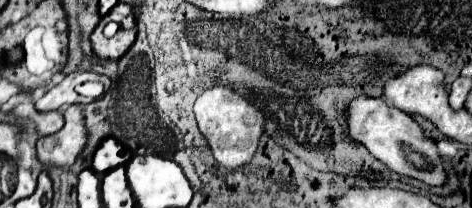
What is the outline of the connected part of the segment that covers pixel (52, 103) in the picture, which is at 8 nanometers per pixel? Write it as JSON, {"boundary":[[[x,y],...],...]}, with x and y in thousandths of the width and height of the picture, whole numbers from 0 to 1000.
{"boundary":[[[150,346],[133,375],[133,394],[100,433],[100,452],[74,490],[78,538],[108,538],[108,529],[129,529],[150,500],[180,500],[180,471],[159,442],[159,413],[176,394],[214,394],[222,423],[231,423],[235,404],[227,365],[210,365],[197,346]]]}

